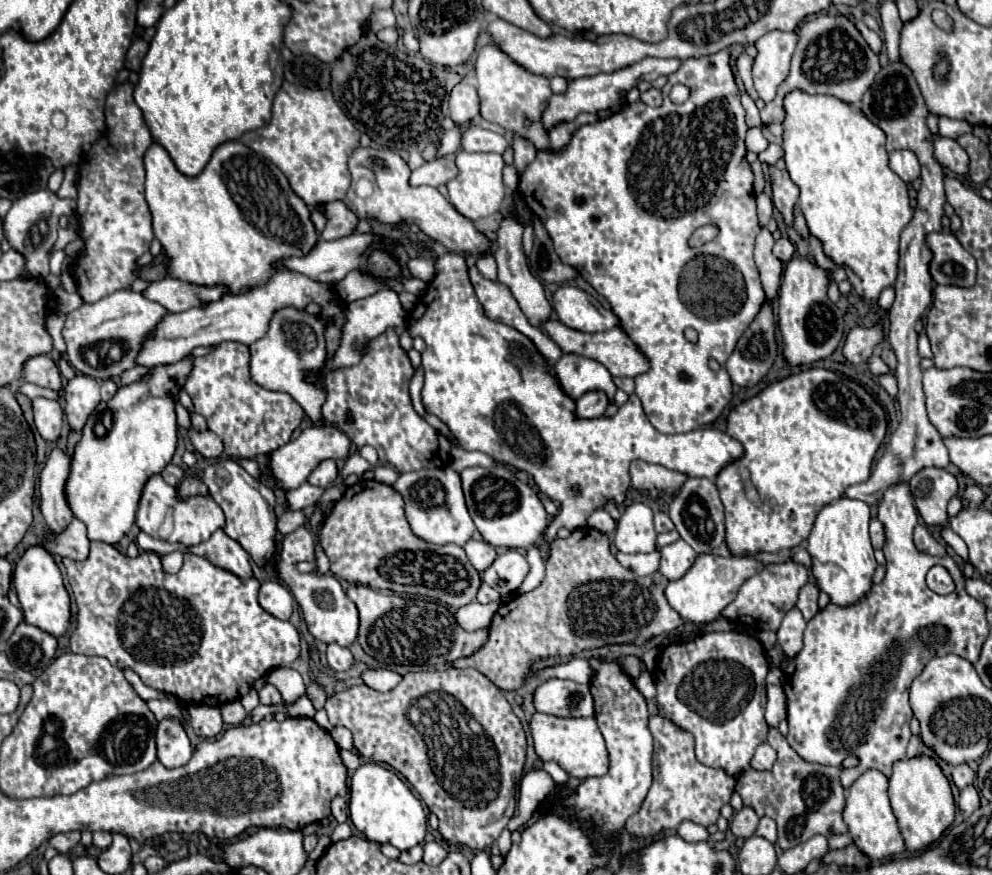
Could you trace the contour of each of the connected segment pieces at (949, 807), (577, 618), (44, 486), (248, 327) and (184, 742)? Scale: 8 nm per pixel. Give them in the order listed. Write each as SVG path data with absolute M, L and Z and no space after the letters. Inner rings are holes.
M927 756L899 760L893 764L893 774L889 778L889 798L909 852L919 852L939 840L955 820L955 800L949 780L941 772L939 764Z
M577 528L571 532L569 538L561 540L555 538L551 544L551 554L545 562L547 574L539 588L527 594L519 594L507 604L501 604L497 614L493 616L493 624L489 628L489 640L483 648L479 648L473 656L455 660L453 668L475 668L485 674L497 688L505 692L515 692L521 688L529 674L533 672L535 664L547 658L559 656L577 656L583 650L595 650L611 644L635 644L643 646L649 638L671 632L681 628L683 620L679 614L669 606L663 590L669 580L659 572L651 576L637 576L627 568L617 564L617 558L609 550L607 534L595 528Z
M53 448L39 476L41 512L45 516L47 526L53 532L61 532L69 524L69 520L73 520L73 512L69 510L65 500L65 482L69 478L69 464L71 458L61 448Z
M277 270L265 284L255 286L251 290L245 290L245 294L229 294L217 304L207 304L201 308L191 308L181 314L167 314L159 326L157 326L157 336L149 338L143 344L141 354L137 356L137 364L141 366L165 366L165 364L175 364L183 360L185 356L191 354L193 348L197 346L213 346L221 342L239 342L239 344L253 344L265 332L269 330L269 320L275 310L285 308L285 306L295 306L303 310L309 302L317 302L321 306L321 316L327 320L327 352L333 354L333 350L339 346L339 336L341 328L345 324L345 306L341 298L333 294L333 288L329 290L329 284L317 284L309 280L307 276L301 276L299 272L289 272L289 270Z
M167 718L157 728L157 758L167 768L179 768L189 762L193 754L191 742L179 720Z

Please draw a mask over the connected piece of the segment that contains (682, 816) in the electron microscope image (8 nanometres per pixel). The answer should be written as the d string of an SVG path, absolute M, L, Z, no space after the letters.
M663 716L649 718L649 730L655 738L653 750L653 786L637 814L627 820L627 832L633 836L655 836L661 830L673 830L683 820L691 820L701 826L715 824L719 810L729 802L735 778L727 776L723 770L703 766L695 758L695 740L683 728L677 728L671 720Z

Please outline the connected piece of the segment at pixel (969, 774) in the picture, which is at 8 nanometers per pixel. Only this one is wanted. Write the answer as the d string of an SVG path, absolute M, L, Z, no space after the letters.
M959 764L959 766L953 766L953 768L951 768L951 780L953 780L953 784L955 784L959 790L963 790L965 786L973 784L975 772L973 772L967 764Z

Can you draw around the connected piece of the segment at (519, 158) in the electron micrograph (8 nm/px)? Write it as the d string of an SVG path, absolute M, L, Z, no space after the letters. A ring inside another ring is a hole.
M511 136L512 147L514 150L514 164L517 166L517 172L523 172L523 168L535 158L537 154L537 148L529 142L529 140L523 140L519 136Z

